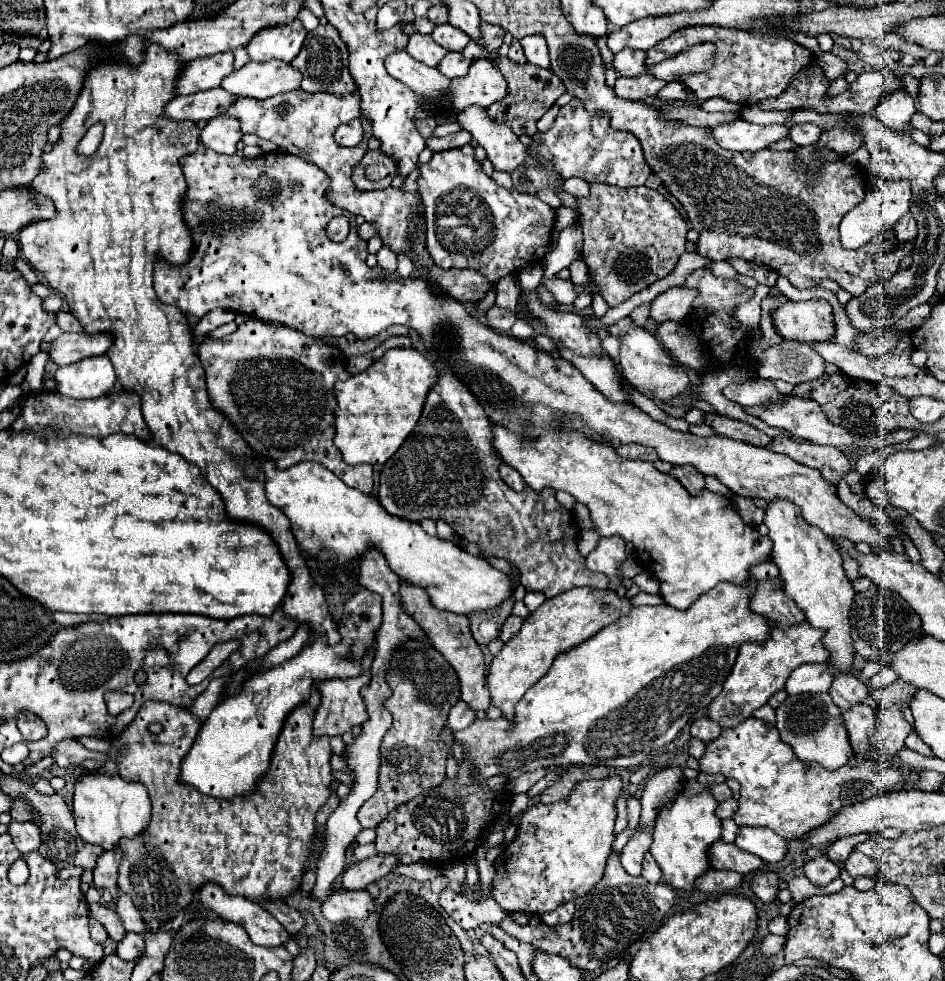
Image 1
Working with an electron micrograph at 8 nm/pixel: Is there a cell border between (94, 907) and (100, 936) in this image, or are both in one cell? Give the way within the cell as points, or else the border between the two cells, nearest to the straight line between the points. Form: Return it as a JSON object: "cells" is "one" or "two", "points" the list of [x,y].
{"cells":"two","points":[[90,915],[96,917],[96,919],[100,921],[100,923],[105,927],[105,930],[109,935],[109,939]]}

